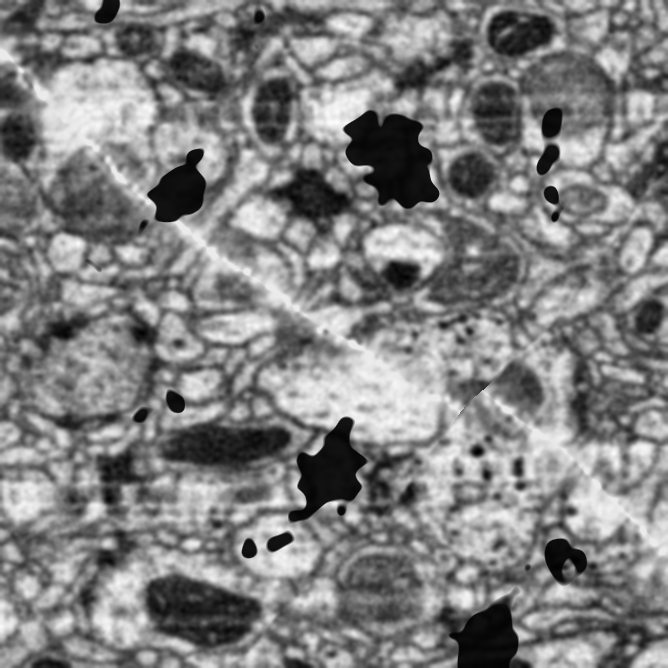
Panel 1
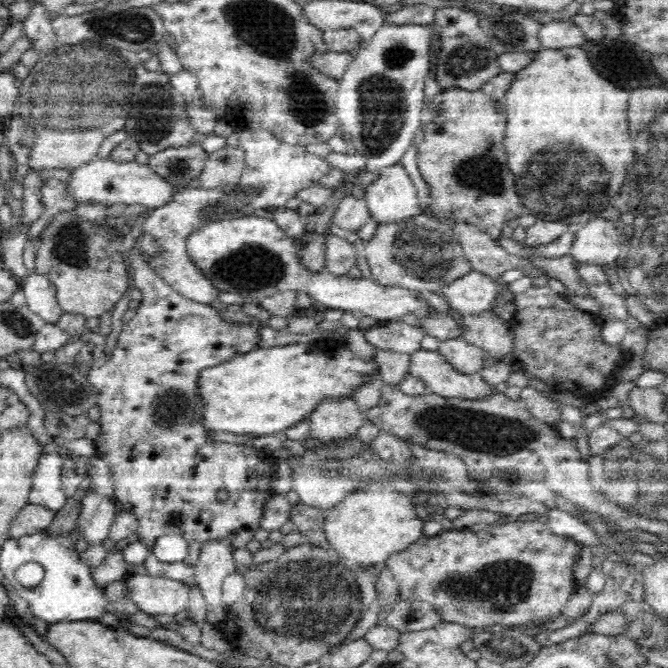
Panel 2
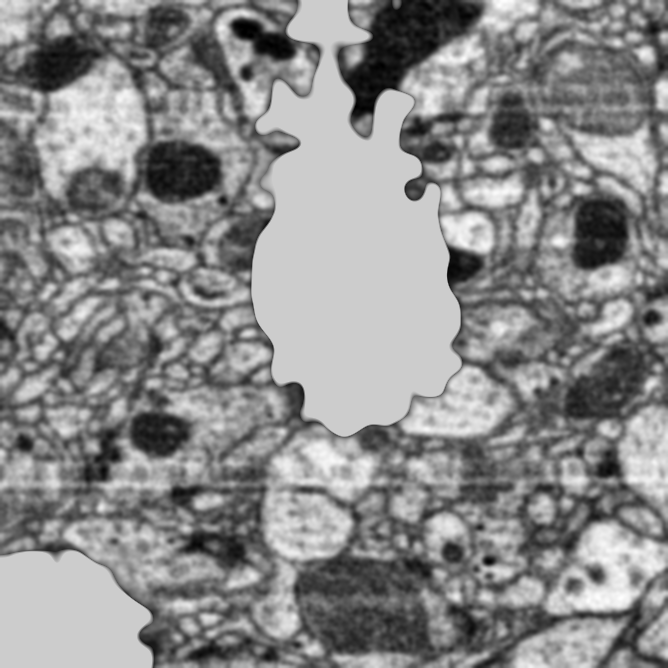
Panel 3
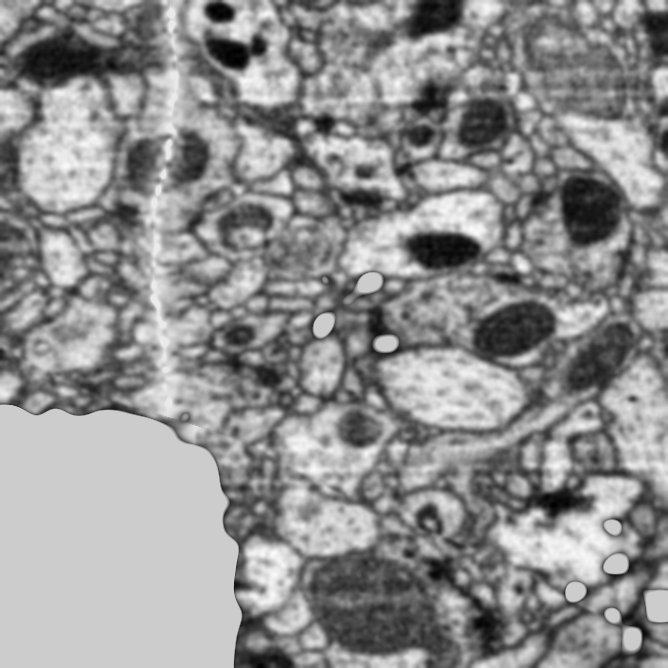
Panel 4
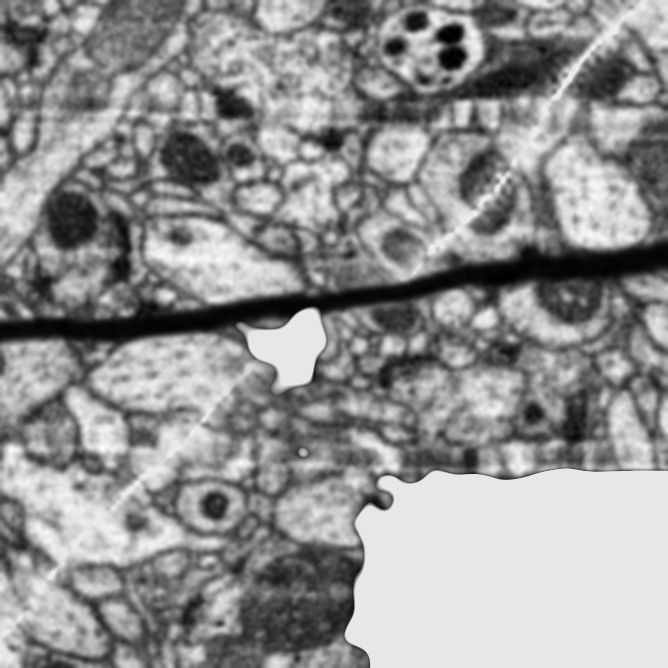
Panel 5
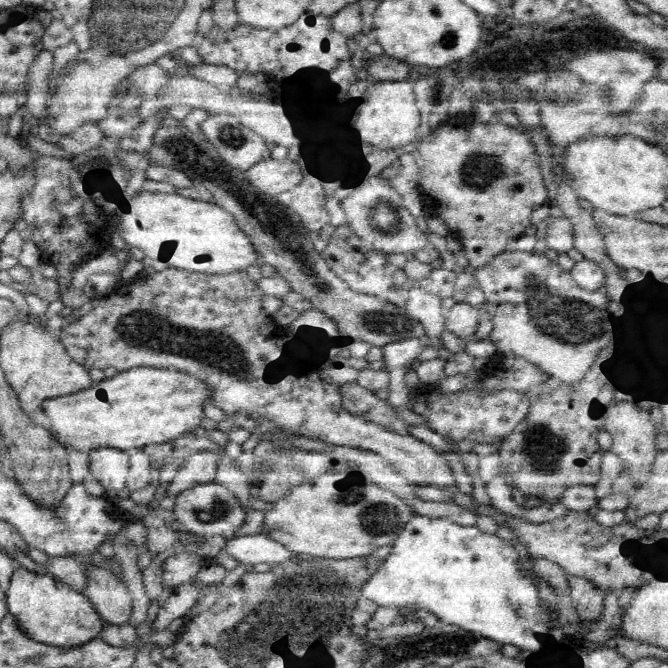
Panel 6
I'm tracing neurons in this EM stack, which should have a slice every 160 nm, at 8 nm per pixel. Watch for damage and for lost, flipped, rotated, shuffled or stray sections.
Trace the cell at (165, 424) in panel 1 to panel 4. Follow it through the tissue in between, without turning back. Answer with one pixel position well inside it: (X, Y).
(252, 332)

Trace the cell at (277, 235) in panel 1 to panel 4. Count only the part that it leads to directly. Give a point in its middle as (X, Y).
(264, 152)

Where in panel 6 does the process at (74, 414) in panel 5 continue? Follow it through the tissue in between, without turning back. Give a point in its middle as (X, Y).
(110, 466)

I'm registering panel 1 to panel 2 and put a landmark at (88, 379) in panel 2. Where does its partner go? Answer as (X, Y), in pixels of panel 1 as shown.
(581, 362)

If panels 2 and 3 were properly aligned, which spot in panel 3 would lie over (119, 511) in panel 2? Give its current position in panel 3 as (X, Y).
(548, 511)

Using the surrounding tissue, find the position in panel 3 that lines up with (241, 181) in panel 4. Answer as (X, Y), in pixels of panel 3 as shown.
(255, 193)

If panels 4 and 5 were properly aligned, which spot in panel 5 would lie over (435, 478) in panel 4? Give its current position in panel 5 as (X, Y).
(210, 475)

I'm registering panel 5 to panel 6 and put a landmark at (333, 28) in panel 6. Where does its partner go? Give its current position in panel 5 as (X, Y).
(340, 39)

